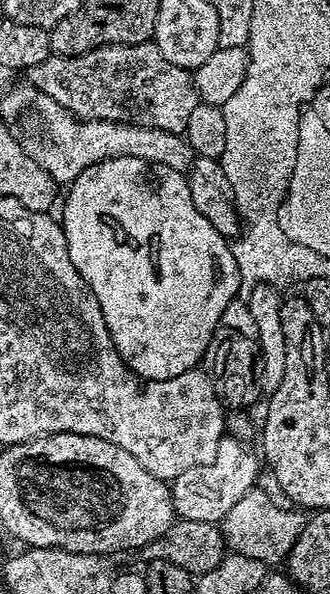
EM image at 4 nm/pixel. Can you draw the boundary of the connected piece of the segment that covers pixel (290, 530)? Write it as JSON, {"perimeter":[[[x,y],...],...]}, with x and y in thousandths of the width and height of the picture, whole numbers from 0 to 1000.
{"perimeter":[[[794,822],[742,828],[742,835],[730,835],[730,842],[718,842],[718,848],[706,848],[706,855],[694,855],[676,870],[670,891],[685,924],[697,931],[755,936],[800,949],[855,948],[900,902],[918,894],[924,877],[903,857],[858,852],[842,852]]]}

